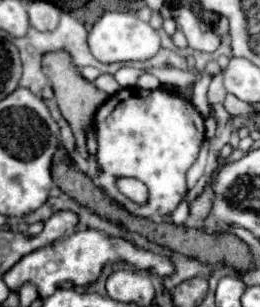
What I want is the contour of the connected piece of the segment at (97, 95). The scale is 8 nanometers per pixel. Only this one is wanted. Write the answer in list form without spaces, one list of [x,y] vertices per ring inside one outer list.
[[[56,50],[56,52],[46,52],[42,56],[42,70],[48,76],[58,108],[62,112],[62,116],[68,120],[72,134],[76,138],[76,150],[80,152],[80,156],[88,158],[88,150],[86,150],[86,126],[92,122],[94,112],[106,102],[108,94],[100,92],[92,82],[88,82],[86,78],[82,78],[82,74],[78,72],[78,68],[72,64],[72,58],[66,50]]]

